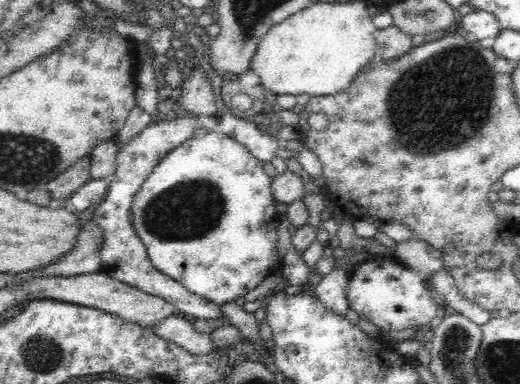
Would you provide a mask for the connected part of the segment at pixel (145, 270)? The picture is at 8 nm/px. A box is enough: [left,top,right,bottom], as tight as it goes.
[92,115,230,322]

